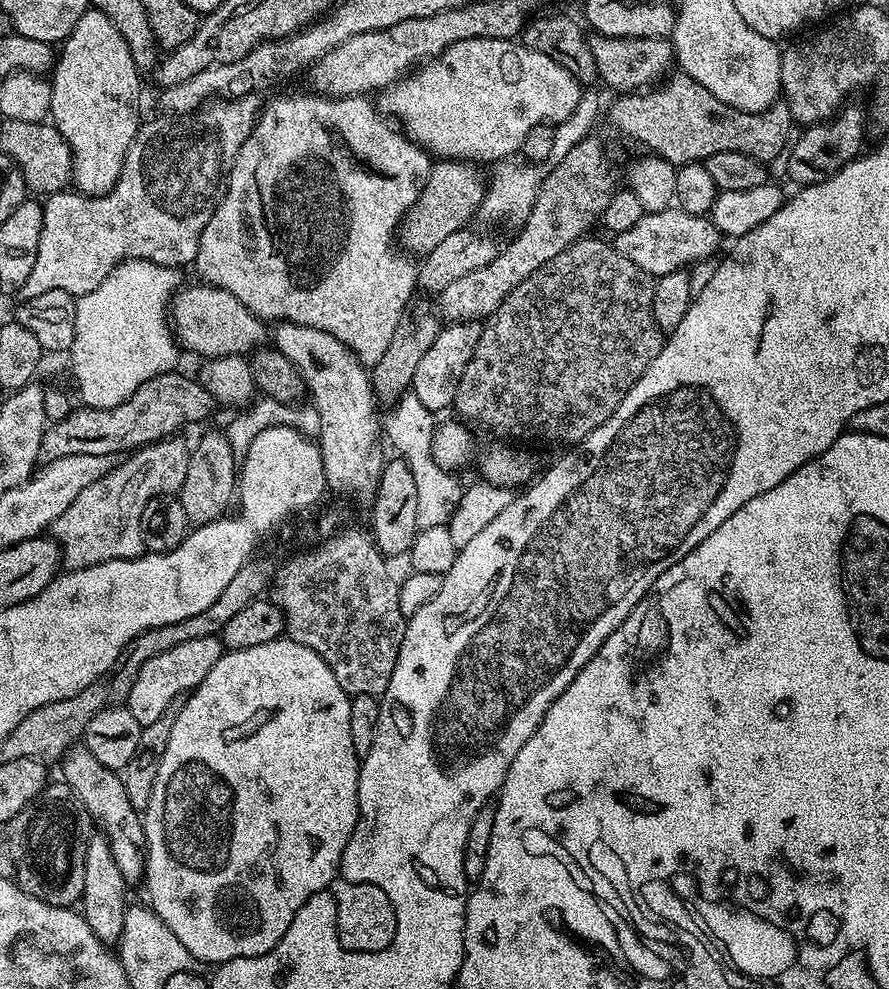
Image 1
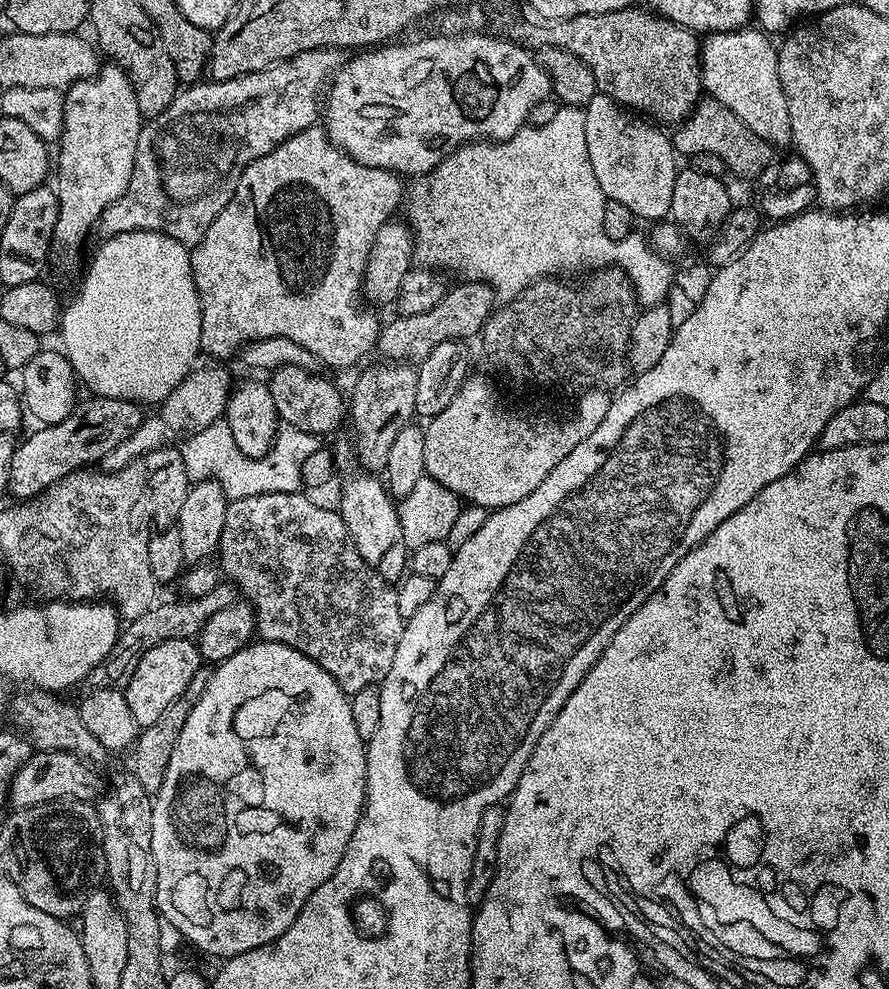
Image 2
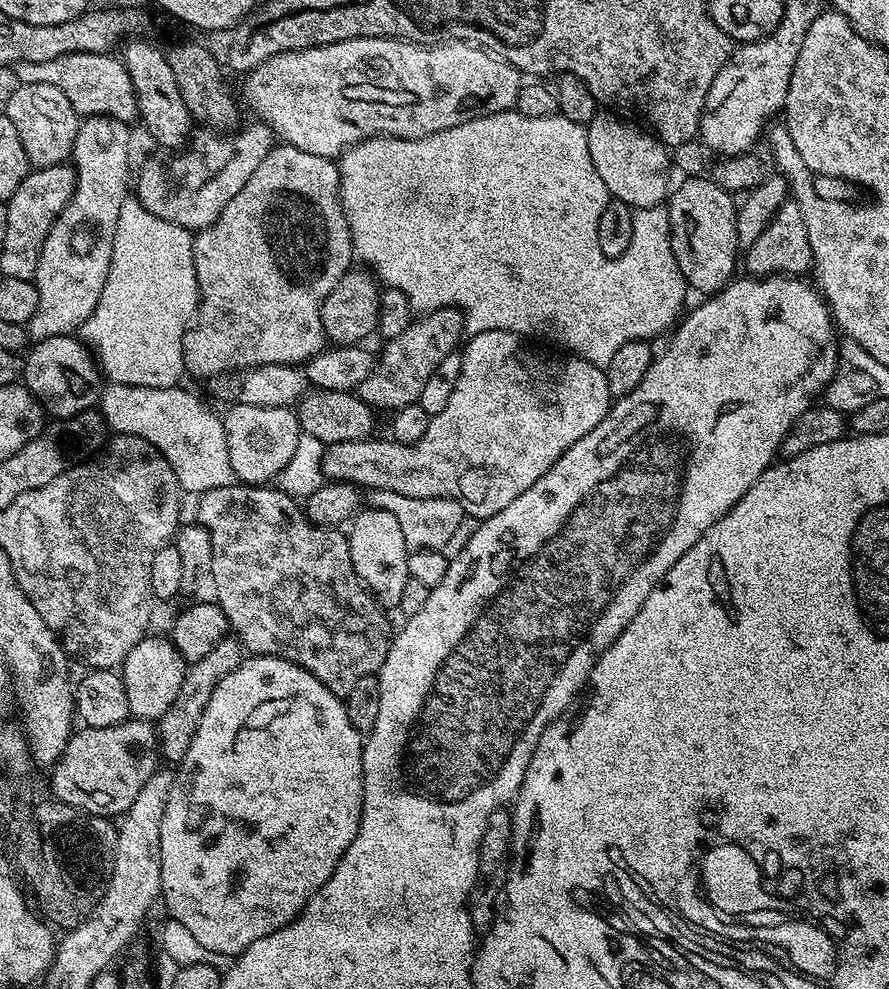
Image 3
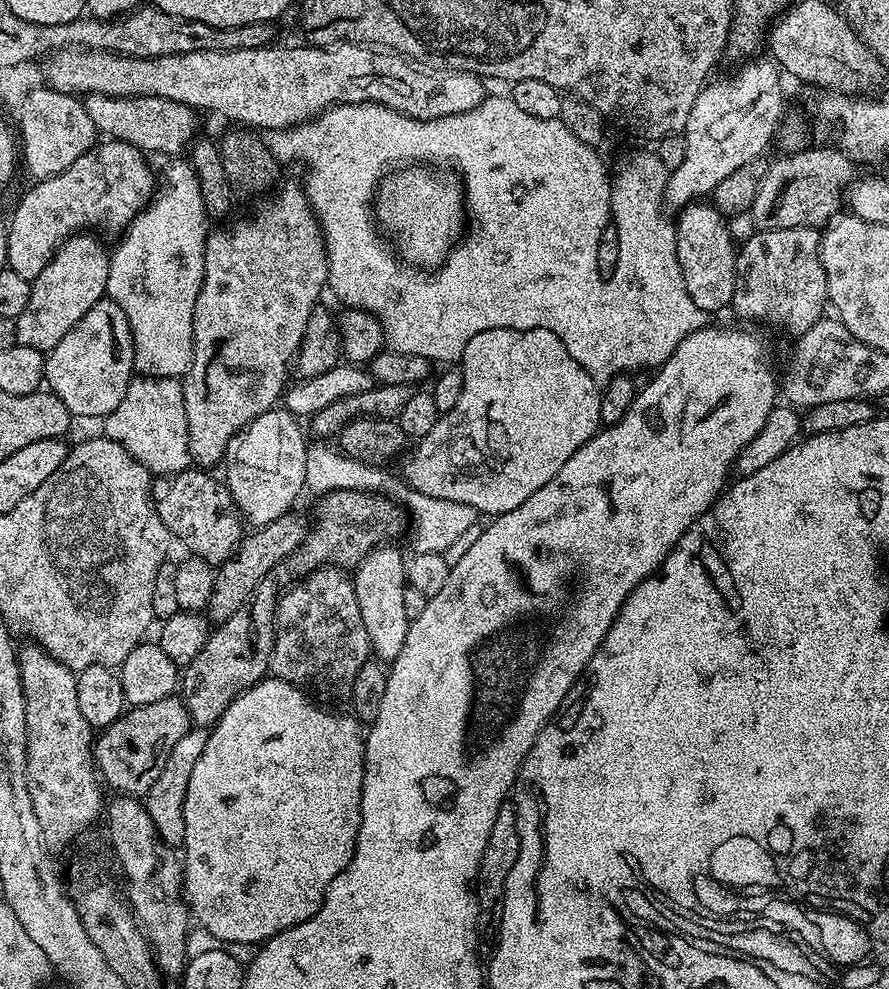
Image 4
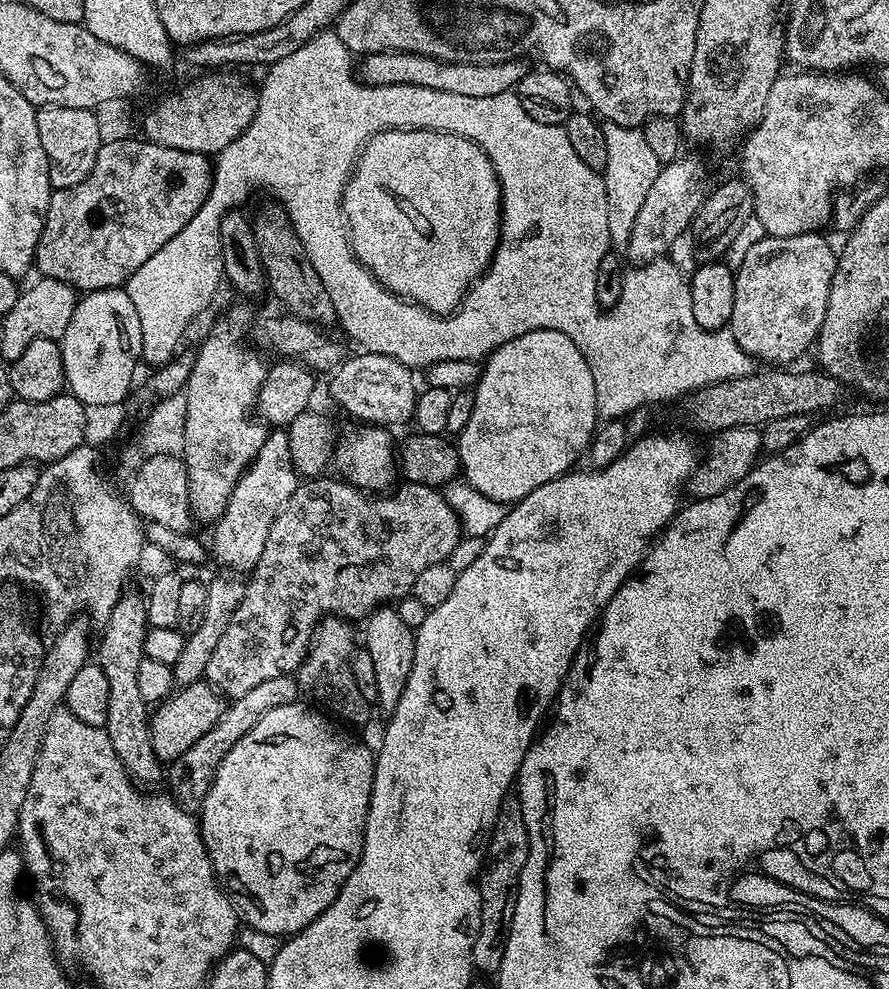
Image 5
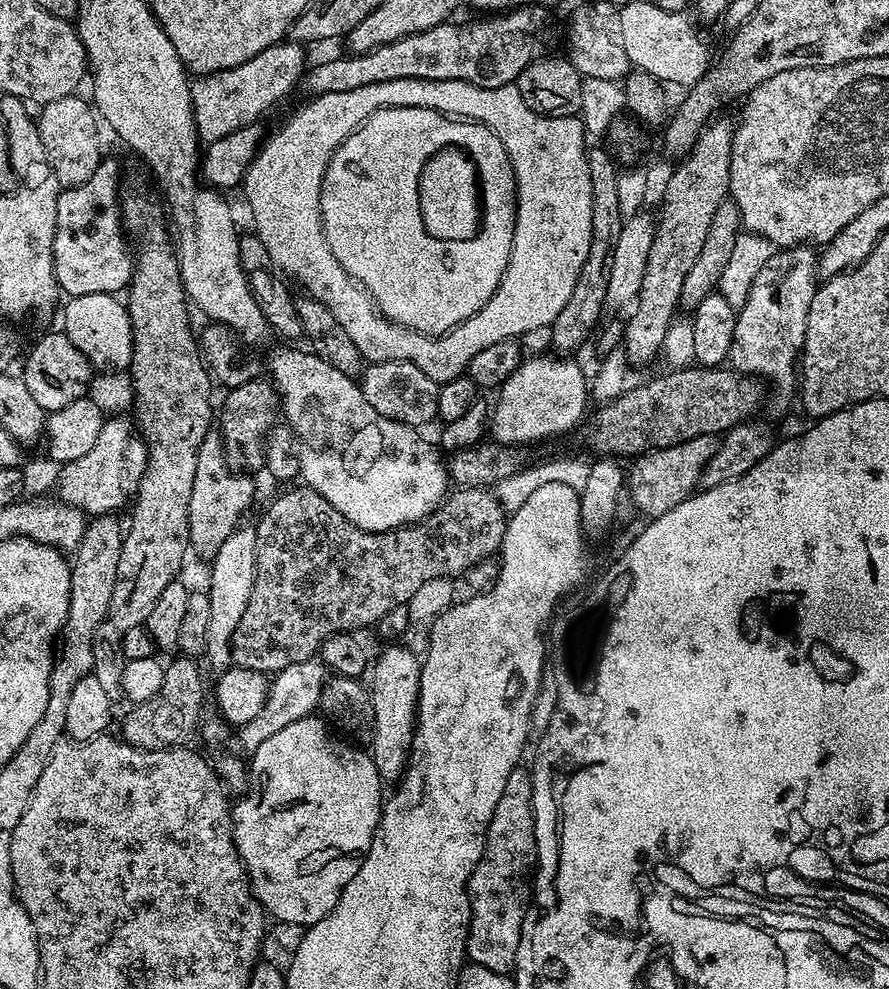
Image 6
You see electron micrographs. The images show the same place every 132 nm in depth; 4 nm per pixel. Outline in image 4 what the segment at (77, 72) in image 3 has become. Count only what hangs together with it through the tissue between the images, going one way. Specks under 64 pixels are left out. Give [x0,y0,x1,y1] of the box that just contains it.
[84,96,197,158]

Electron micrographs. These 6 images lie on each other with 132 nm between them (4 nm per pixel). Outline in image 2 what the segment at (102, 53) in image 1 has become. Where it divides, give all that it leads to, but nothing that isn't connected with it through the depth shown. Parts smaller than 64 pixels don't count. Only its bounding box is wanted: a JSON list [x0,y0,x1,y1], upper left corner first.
[52,62,142,268]

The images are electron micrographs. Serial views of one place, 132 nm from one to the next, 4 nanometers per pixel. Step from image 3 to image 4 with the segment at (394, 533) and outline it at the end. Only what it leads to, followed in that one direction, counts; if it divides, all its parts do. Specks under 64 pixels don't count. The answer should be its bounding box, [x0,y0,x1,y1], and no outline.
[351,546,410,662]

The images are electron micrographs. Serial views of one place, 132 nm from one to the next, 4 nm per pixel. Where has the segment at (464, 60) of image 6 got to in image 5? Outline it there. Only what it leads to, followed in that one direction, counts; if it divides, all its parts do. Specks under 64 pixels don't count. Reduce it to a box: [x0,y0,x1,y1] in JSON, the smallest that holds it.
[358,52,526,98]

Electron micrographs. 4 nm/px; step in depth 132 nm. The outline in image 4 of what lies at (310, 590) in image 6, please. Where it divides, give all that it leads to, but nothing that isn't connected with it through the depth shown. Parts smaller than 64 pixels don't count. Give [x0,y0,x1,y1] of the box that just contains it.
[182,490,406,729]

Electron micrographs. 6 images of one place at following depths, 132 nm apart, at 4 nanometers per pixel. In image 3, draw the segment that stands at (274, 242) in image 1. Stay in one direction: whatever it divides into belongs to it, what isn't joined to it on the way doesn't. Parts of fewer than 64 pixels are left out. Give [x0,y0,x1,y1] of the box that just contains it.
[182,142,354,376]

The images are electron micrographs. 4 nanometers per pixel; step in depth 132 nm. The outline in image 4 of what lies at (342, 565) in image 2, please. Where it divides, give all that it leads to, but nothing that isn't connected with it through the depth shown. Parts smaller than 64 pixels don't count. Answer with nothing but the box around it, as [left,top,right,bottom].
[152,466,372,696]

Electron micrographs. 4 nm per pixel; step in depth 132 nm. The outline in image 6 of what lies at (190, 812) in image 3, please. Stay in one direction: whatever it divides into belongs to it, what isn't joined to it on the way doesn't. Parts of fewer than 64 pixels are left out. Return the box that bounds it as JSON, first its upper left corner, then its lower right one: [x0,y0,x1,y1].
[230,714,386,926]

